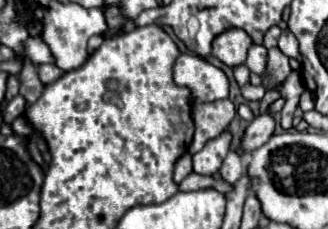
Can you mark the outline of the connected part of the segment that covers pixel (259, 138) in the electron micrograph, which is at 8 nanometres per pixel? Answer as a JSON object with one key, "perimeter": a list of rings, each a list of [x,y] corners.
{"perimeter":[[[258,115],[254,117],[254,121],[248,125],[246,133],[244,133],[244,139],[242,139],[242,149],[246,153],[262,147],[272,135],[274,135],[274,129],[276,129],[276,121],[272,115]]]}

